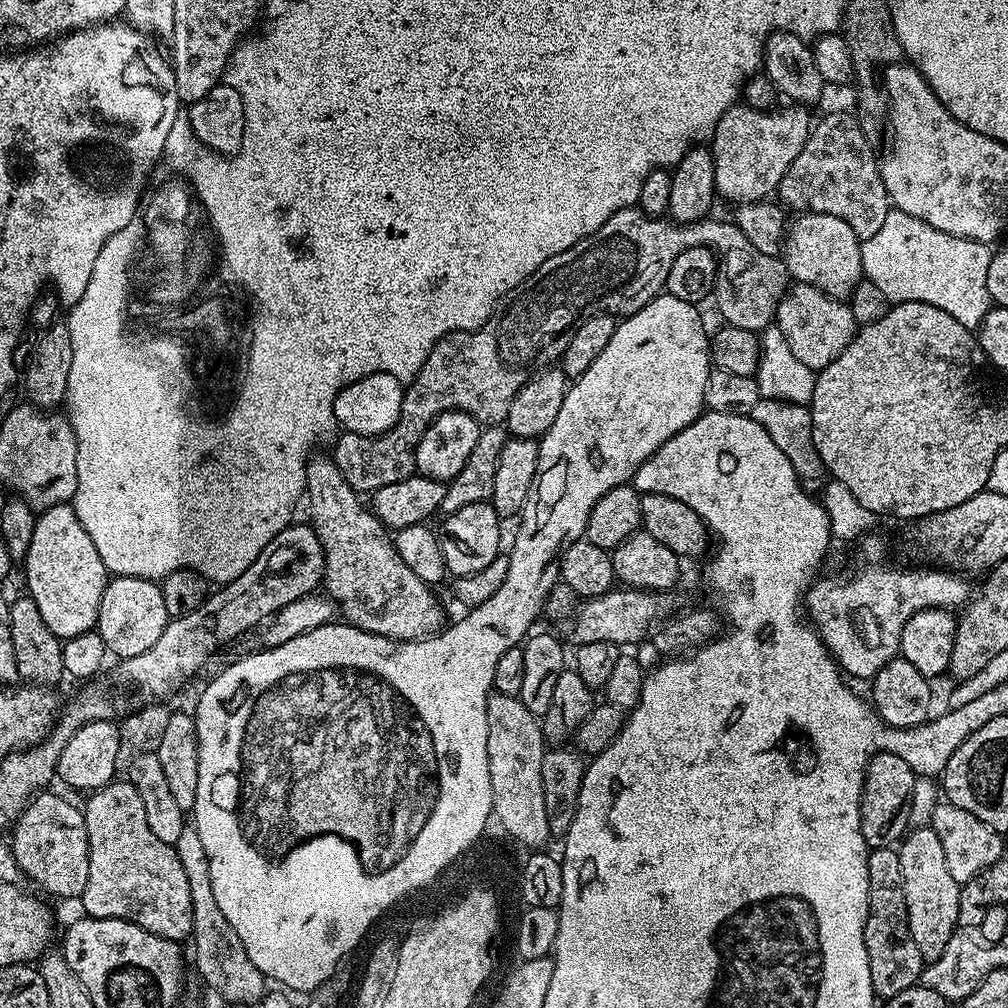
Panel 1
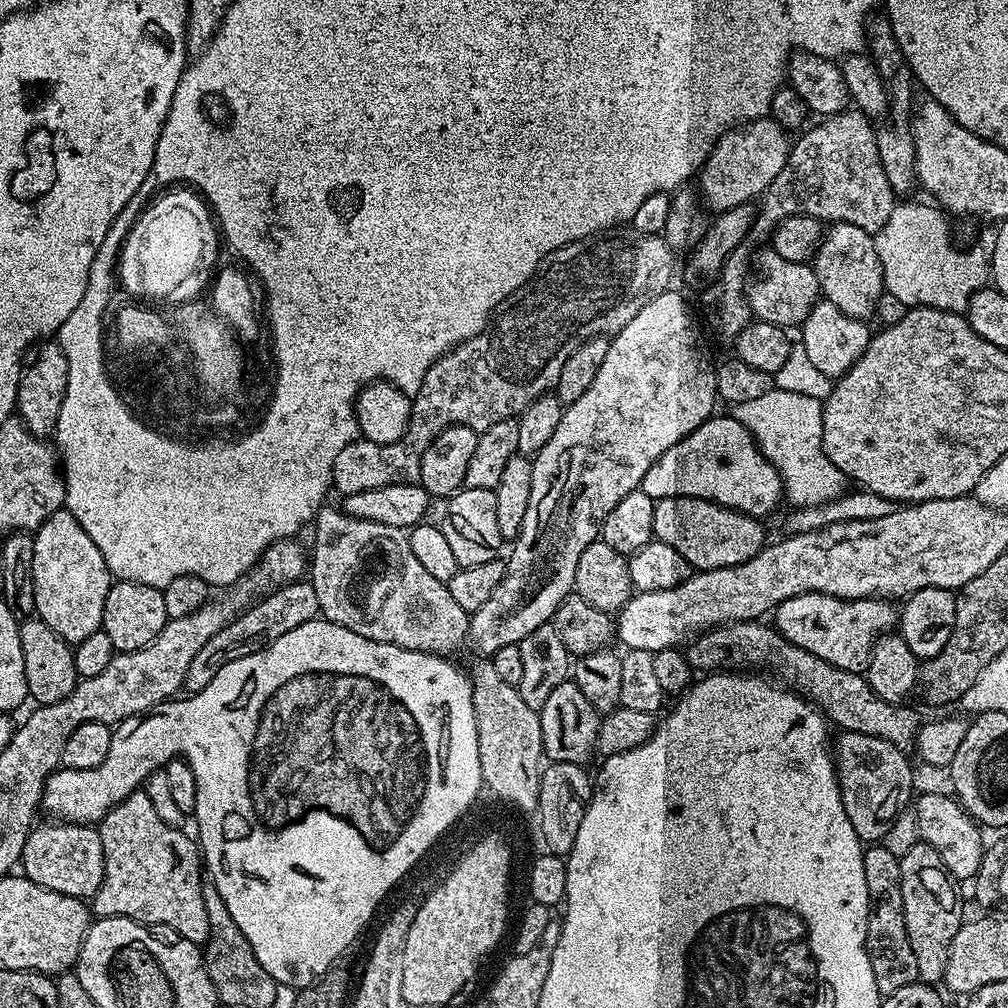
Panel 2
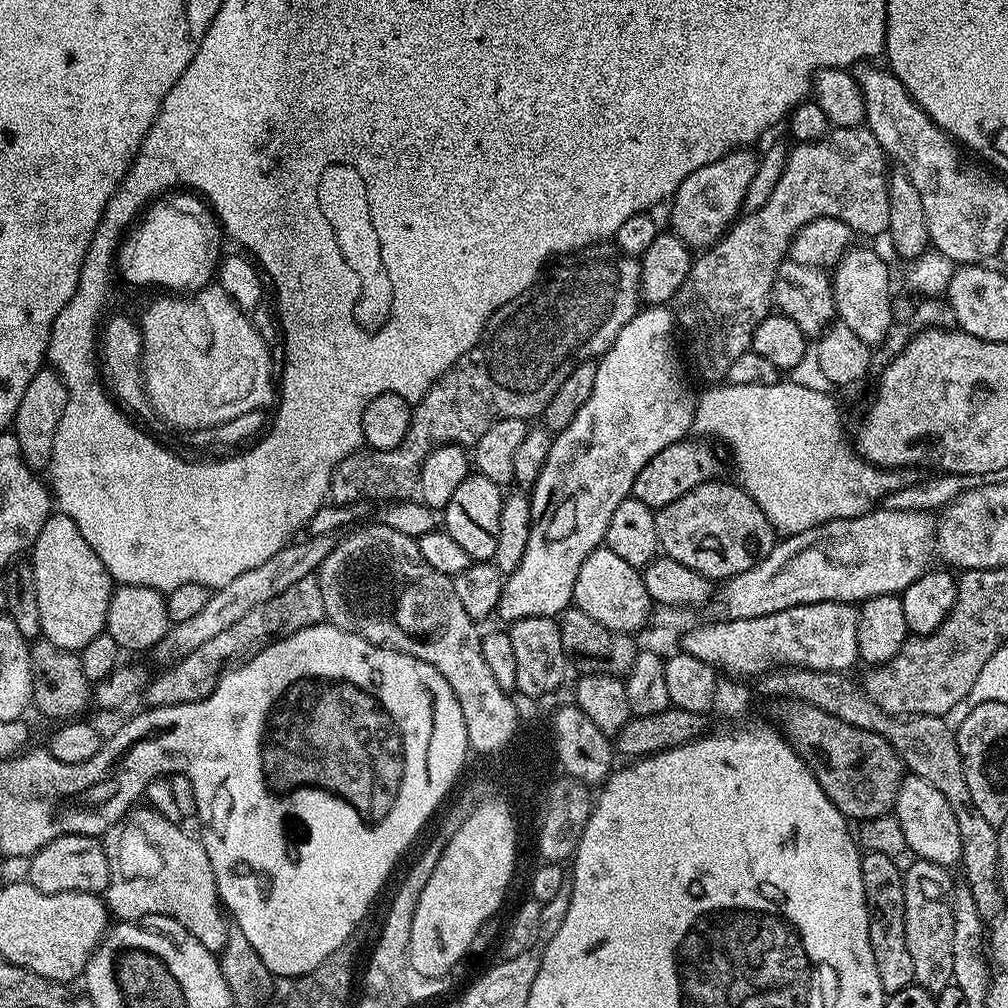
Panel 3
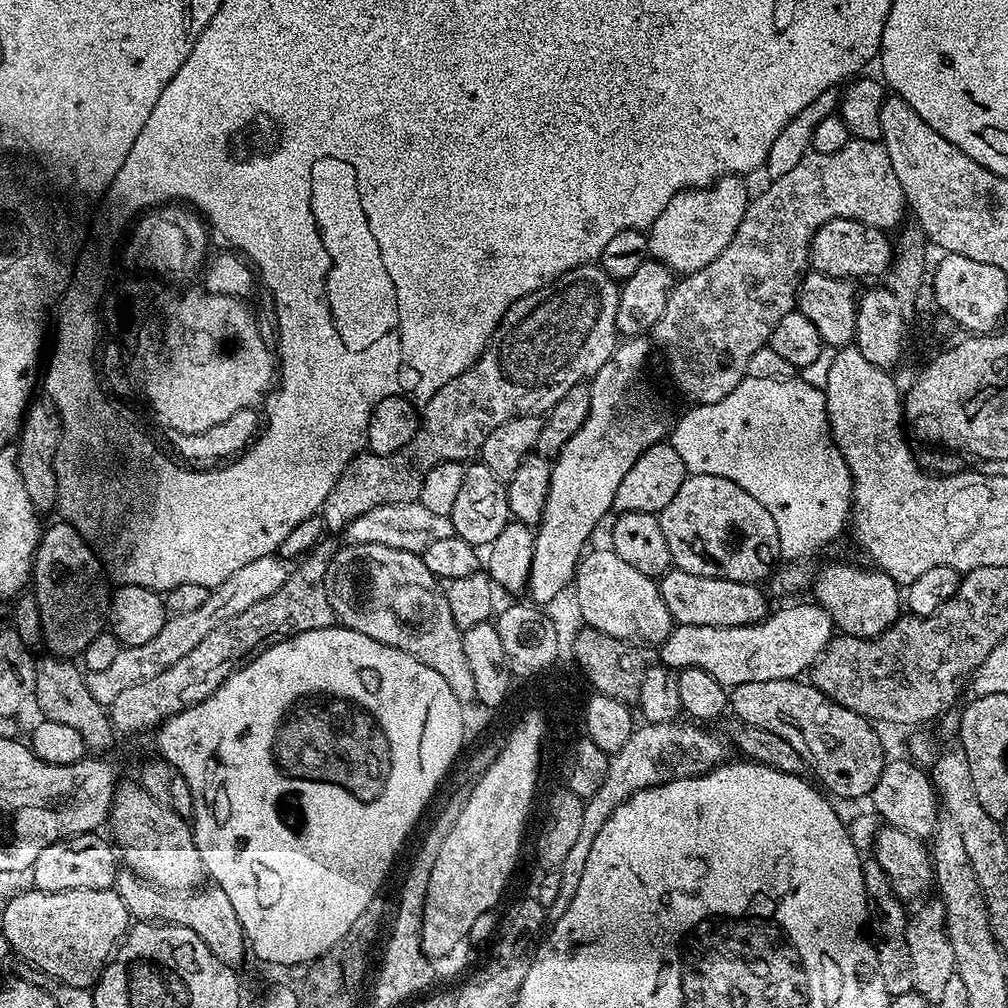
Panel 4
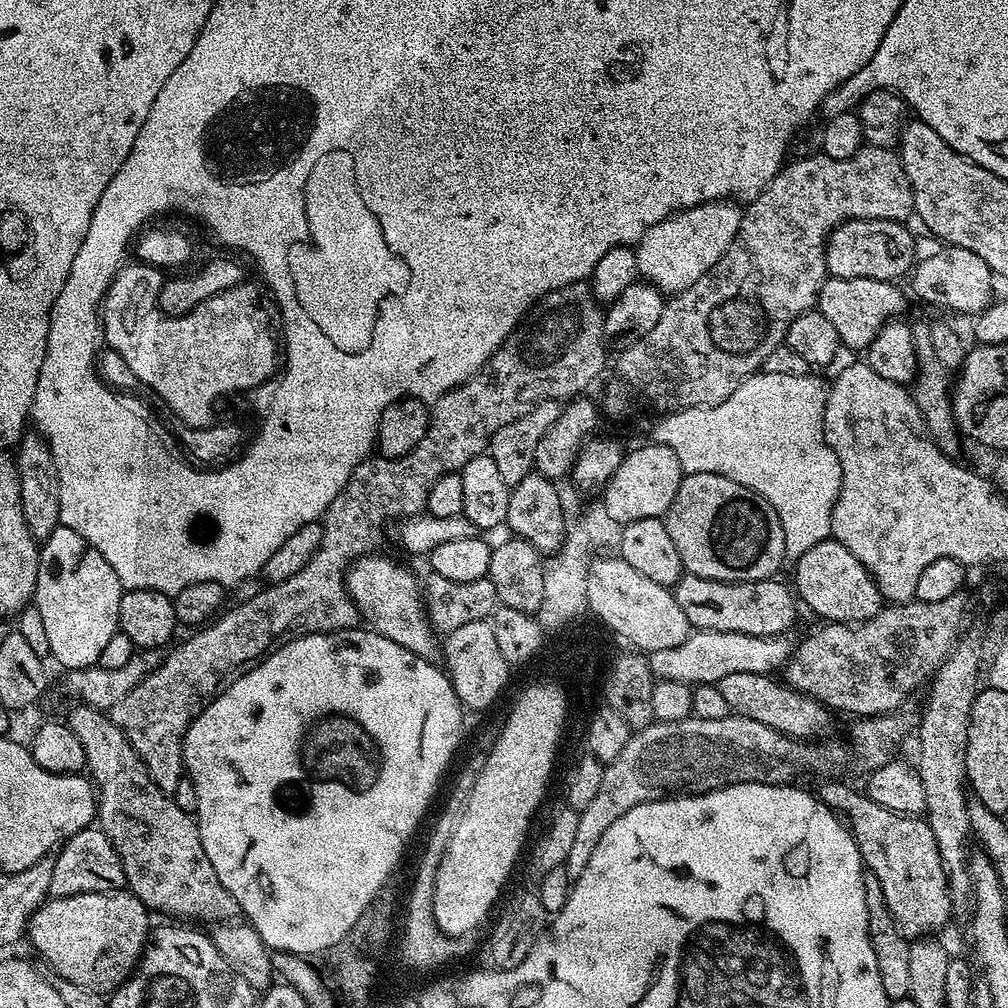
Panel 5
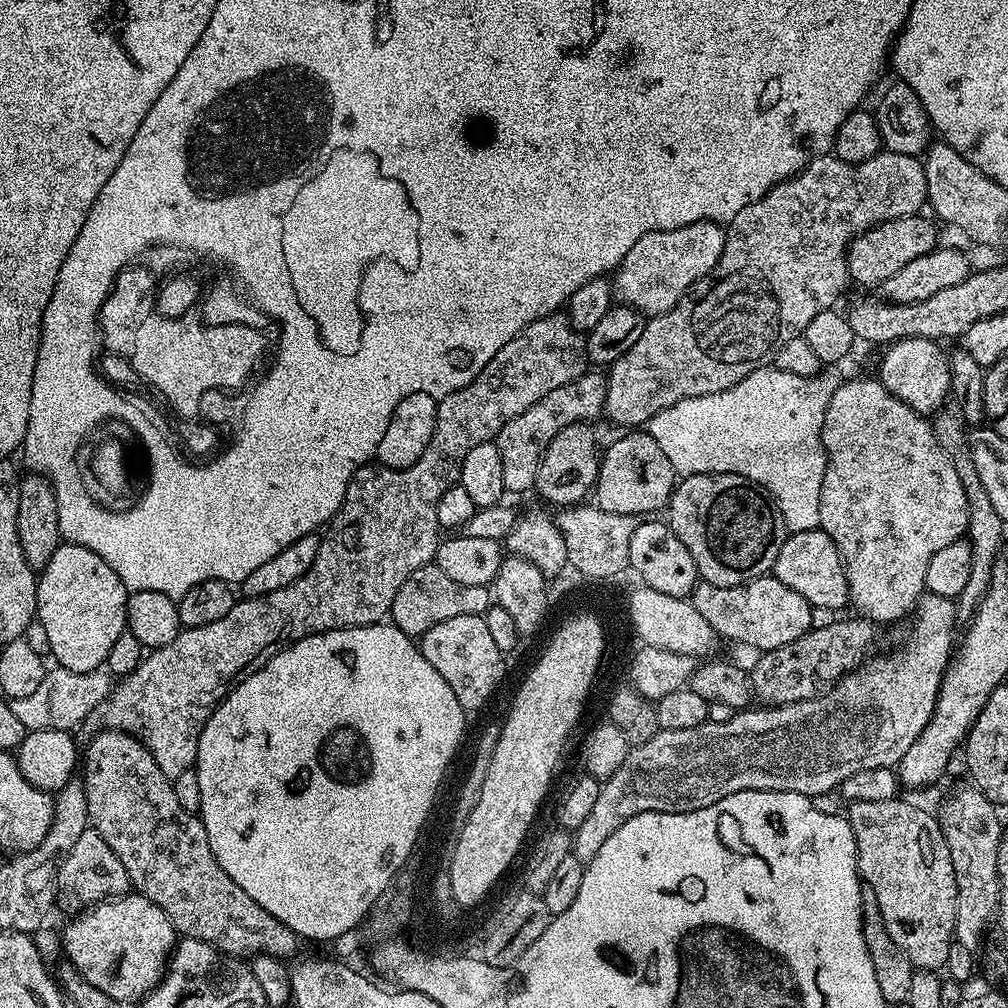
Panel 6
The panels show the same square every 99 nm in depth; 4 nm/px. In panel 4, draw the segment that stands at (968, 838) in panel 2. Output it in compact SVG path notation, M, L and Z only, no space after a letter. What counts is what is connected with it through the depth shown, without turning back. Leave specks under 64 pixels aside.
M889 759L885 763L870 797L870 803L873 804L871 807L885 825L905 831L912 836L928 838L935 833L937 823L942 816L938 792L932 783L931 775L925 769L923 772L920 769L923 767L919 763L908 760Z

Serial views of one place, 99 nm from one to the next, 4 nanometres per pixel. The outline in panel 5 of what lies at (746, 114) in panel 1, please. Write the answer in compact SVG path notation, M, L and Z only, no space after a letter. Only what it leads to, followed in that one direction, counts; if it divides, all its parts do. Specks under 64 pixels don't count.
M728 198L685 208L683 212L673 212L662 222L650 226L635 245L637 273L665 294L675 294L694 286L694 282L698 282L698 278L702 278L702 274L716 265L726 254L726 250L730 250L730 242L734 242L734 234L738 234L738 226L743 217L741 205Z

